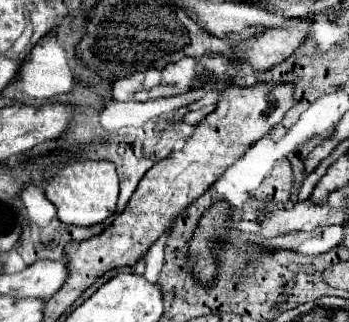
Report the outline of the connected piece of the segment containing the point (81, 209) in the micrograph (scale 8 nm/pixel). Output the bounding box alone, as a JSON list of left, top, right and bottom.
[45,160,119,226]

